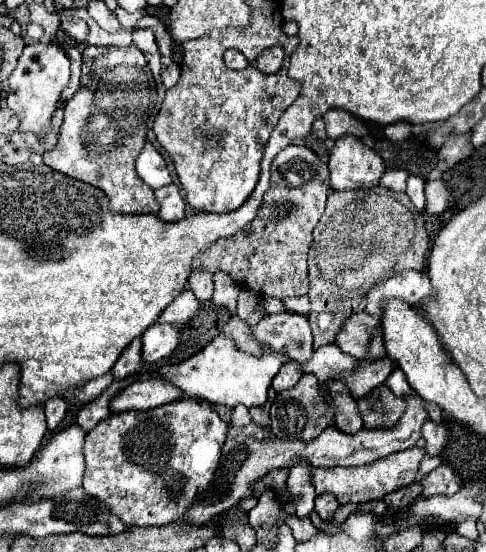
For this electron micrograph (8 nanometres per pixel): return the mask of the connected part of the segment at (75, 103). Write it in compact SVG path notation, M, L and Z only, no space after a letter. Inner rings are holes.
M86 47L82 51L80 89L64 105L58 145L42 155L44 163L50 169L102 189L110 199L112 211L156 215L160 205L154 191L134 171L134 161L146 145L146 123L154 105L156 83L142 51Z

